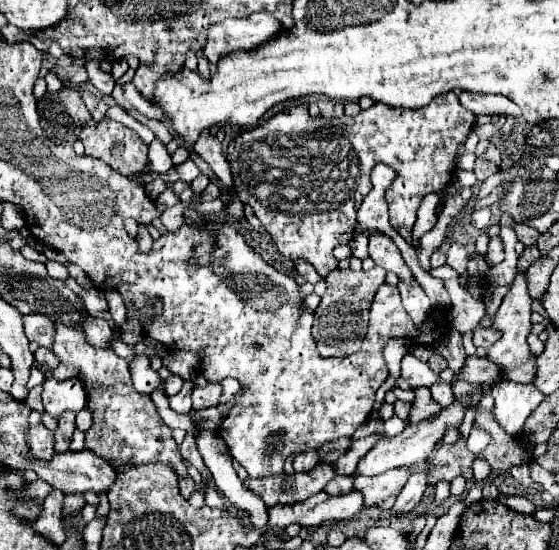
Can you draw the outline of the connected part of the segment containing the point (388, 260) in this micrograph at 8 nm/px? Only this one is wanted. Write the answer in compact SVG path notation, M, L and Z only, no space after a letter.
M371 234L369 236L369 256L375 260L377 266L381 266L389 272L395 272L401 282L405 282L405 284L415 282L413 272L409 270L409 266L405 266L405 260L403 260L399 248L395 246L395 242L389 236Z

